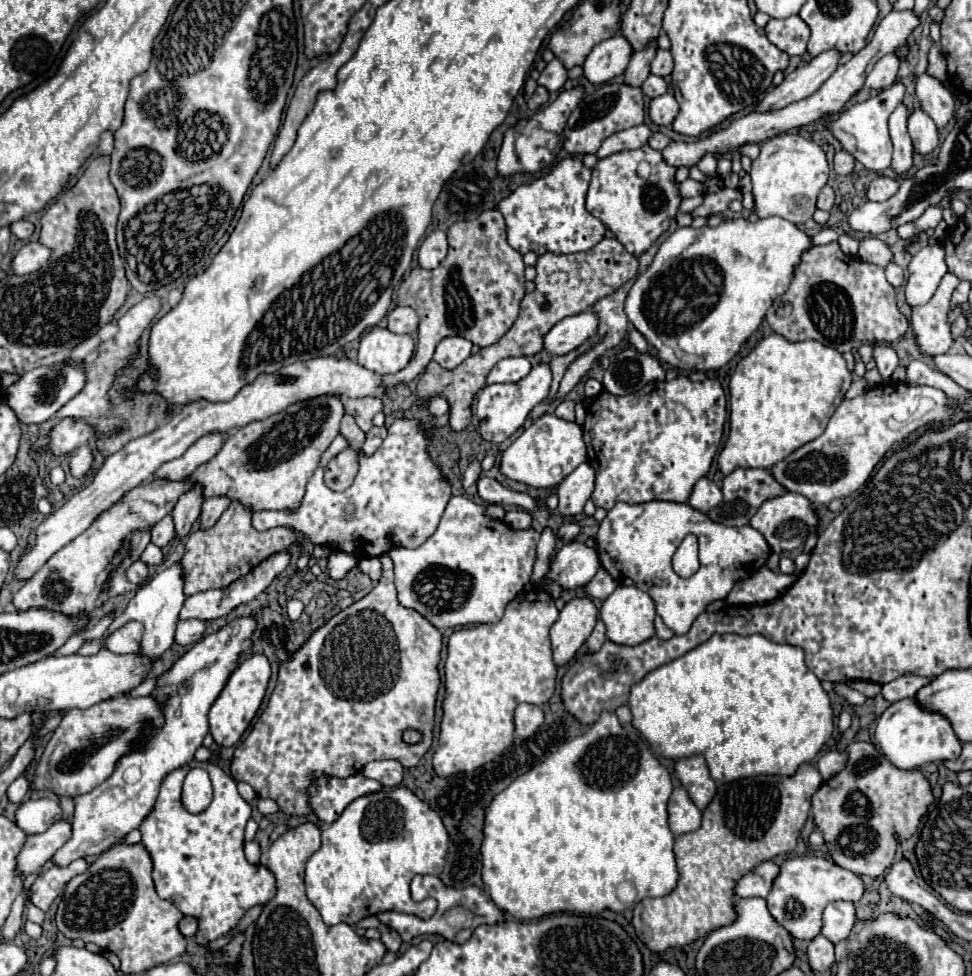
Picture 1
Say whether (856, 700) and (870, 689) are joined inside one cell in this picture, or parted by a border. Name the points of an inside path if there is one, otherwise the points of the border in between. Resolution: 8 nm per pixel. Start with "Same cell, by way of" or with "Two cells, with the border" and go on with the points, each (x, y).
Two cells, with the border (845, 684), (846, 687), (862, 692), (868, 699)

